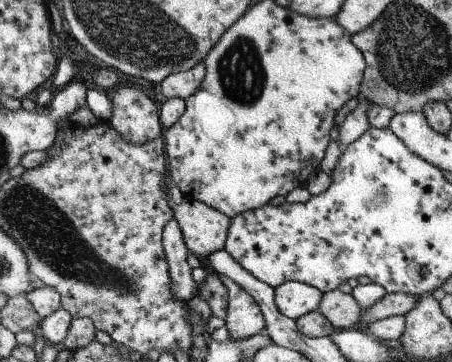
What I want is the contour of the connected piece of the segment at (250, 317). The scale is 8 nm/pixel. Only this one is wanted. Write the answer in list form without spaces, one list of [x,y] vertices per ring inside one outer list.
[[[219,276],[228,293],[224,326],[233,341],[254,336],[264,329],[264,319],[257,304],[235,282]]]

